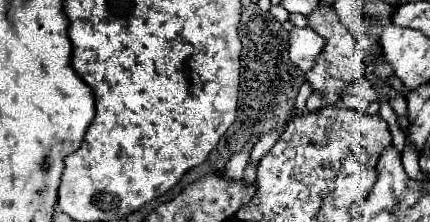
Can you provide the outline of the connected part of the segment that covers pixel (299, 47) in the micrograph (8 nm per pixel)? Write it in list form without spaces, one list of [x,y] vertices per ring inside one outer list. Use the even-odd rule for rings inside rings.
[[[293,27],[289,31],[289,61],[301,71],[307,71],[315,63],[315,57],[321,53],[323,45],[325,41],[311,29]]]

